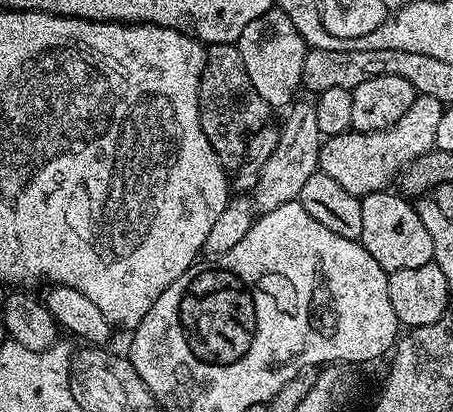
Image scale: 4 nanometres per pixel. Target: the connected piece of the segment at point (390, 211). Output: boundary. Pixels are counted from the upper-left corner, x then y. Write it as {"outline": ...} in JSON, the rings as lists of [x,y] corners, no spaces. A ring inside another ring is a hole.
{"outline":[[[386,190],[362,196],[360,202],[363,210],[361,245],[365,247],[367,254],[371,254],[371,258],[375,258],[375,262],[384,272],[411,270],[414,266],[433,263],[433,243],[412,199],[396,191]]]}

